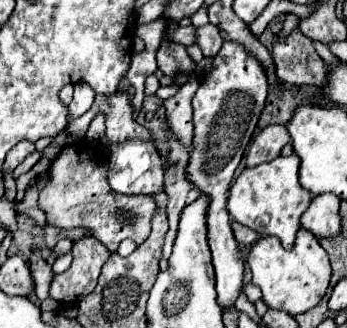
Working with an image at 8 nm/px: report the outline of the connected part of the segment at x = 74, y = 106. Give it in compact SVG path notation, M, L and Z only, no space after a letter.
M76 83L76 85L74 85L74 99L72 99L70 107L68 107L68 109L70 109L70 117L76 119L76 117L84 115L84 113L92 107L94 97L96 97L96 93L92 91L90 85L86 85L86 83Z

